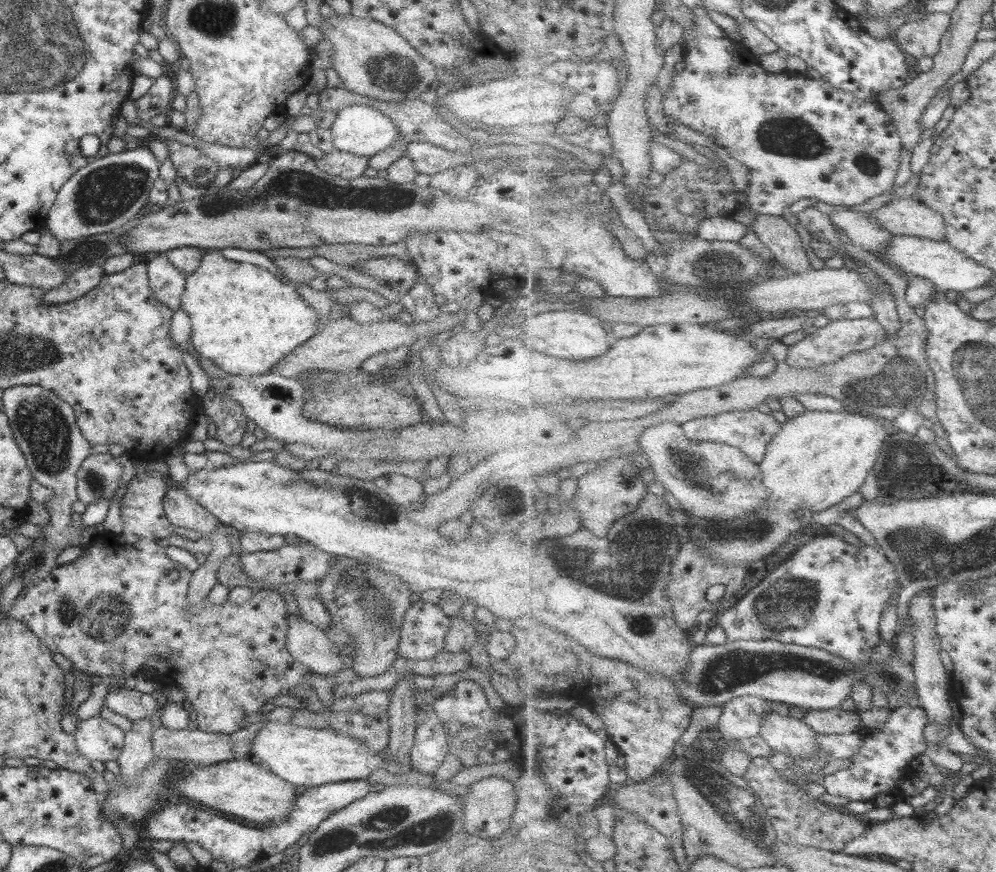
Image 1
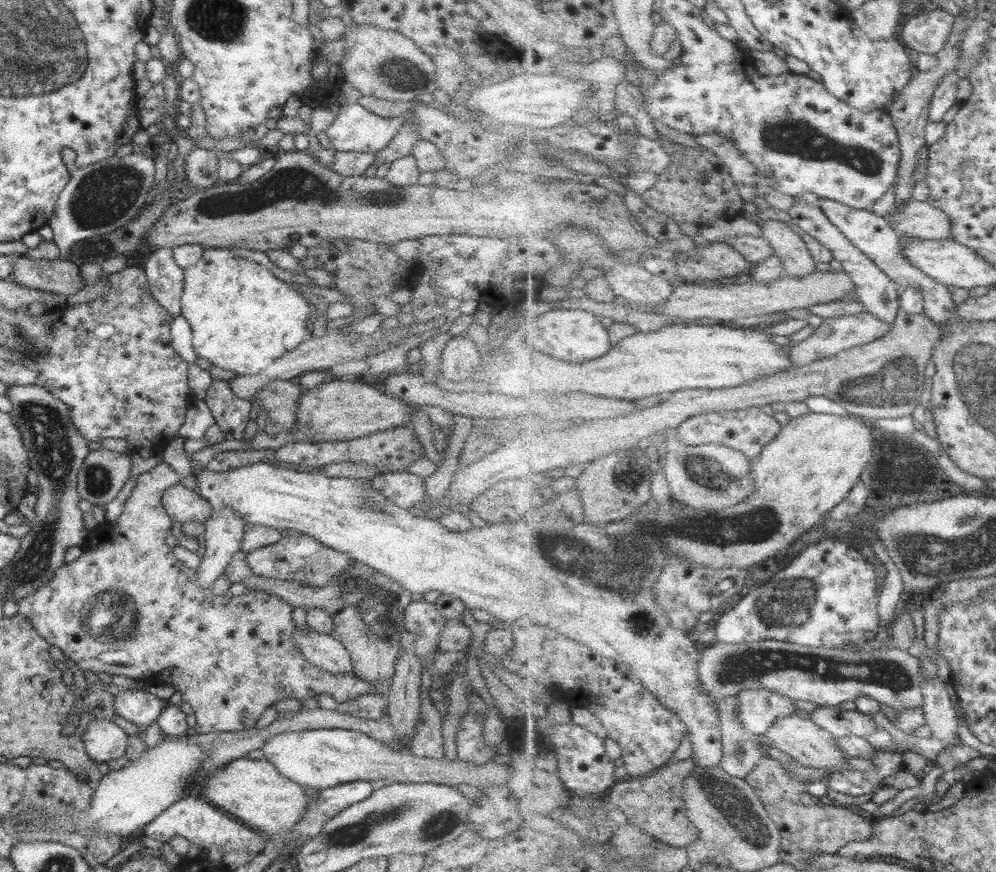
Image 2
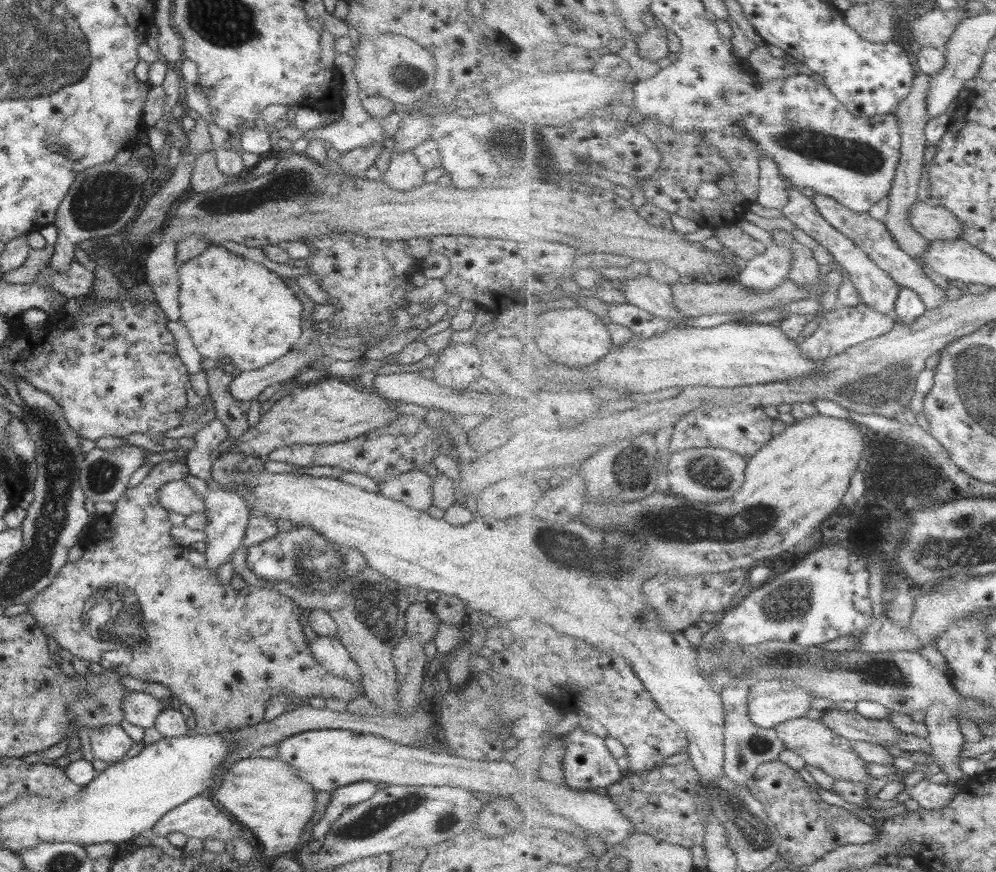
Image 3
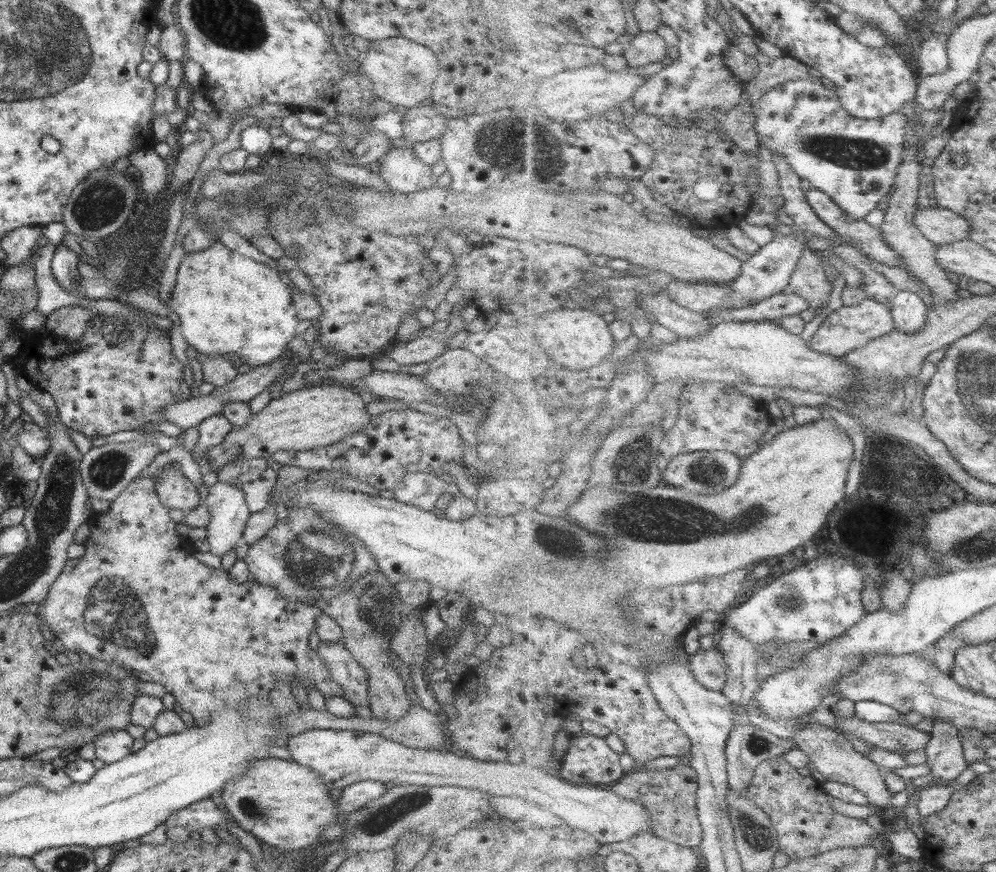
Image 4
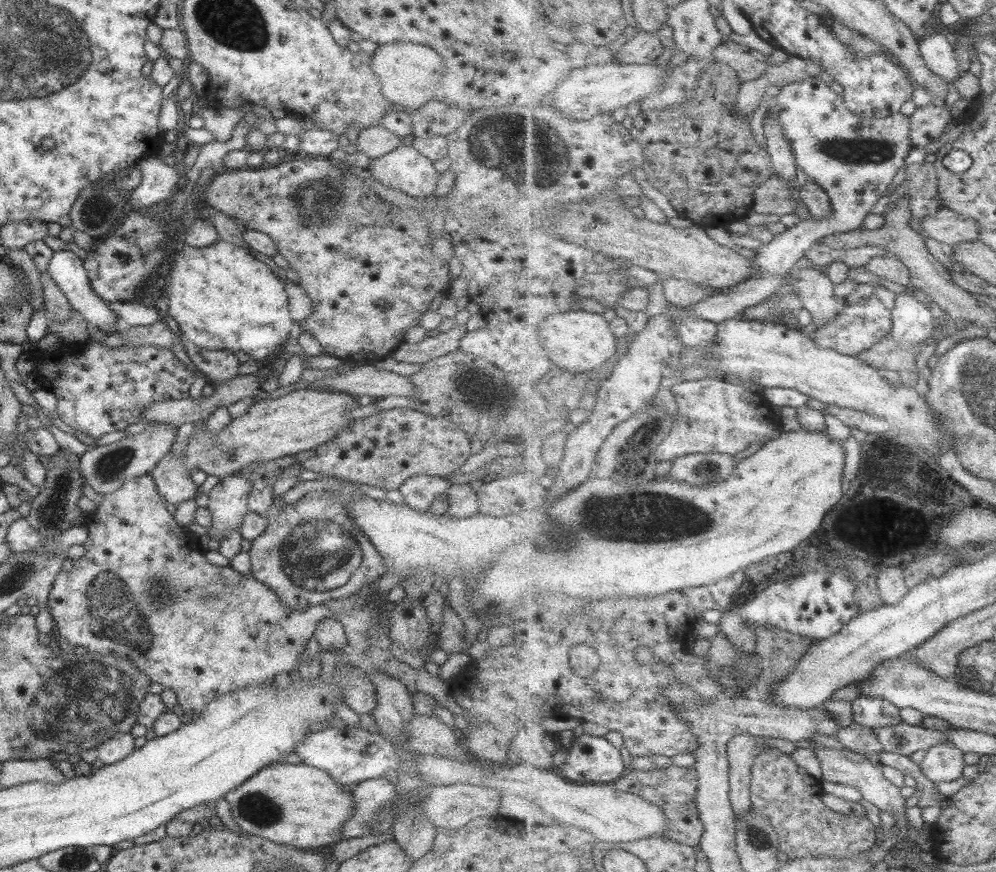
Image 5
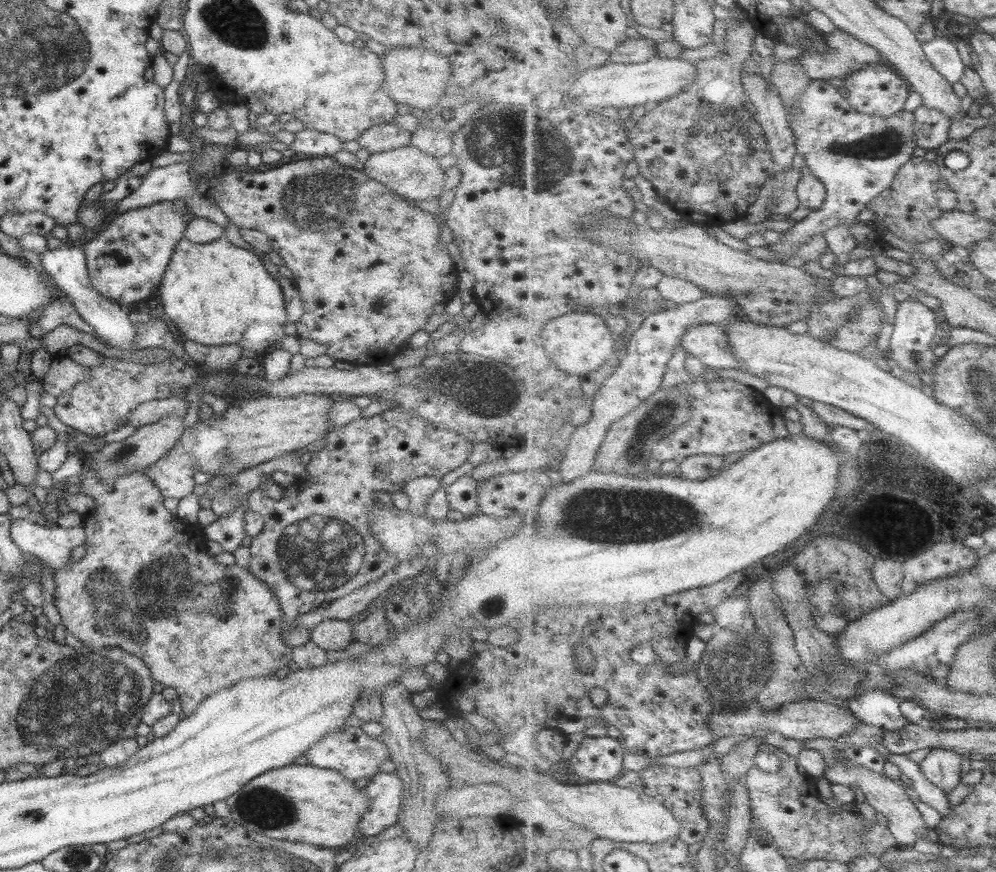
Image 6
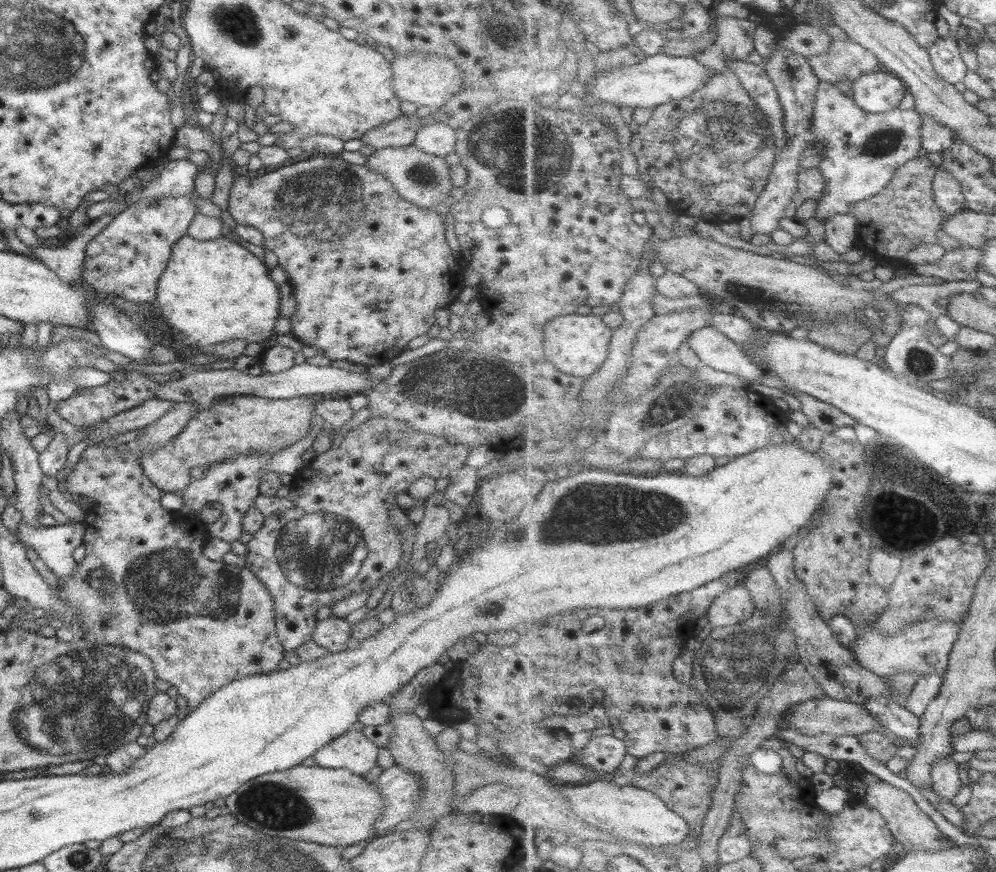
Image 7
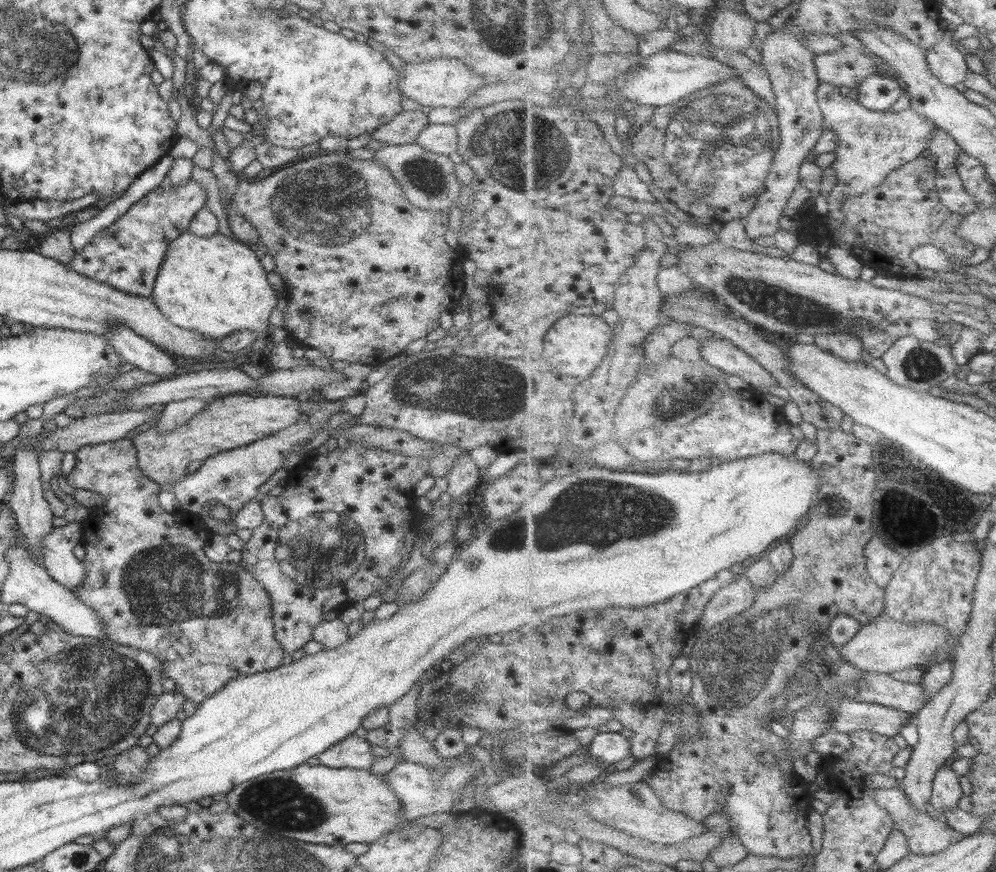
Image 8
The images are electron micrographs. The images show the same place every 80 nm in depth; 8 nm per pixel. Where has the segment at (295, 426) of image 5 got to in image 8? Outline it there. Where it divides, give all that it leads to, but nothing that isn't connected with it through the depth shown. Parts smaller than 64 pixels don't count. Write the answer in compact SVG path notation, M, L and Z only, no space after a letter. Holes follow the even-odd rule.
M228 395L216 398L197 412L185 425L169 433L157 433L149 428L145 433L132 437L131 442L137 456L137 466L143 476L159 485L161 489L172 486L188 473L187 465L193 461L205 461L223 451L245 447L252 442L285 431L287 427L297 424L301 419L301 403L291 397L272 395Z

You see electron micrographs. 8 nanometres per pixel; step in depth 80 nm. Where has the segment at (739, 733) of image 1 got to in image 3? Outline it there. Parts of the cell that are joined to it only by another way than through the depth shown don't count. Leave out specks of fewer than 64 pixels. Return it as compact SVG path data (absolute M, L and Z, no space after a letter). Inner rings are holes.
M787 679L759 681L750 690L749 716L763 729L774 728L791 719L805 717L814 696Z

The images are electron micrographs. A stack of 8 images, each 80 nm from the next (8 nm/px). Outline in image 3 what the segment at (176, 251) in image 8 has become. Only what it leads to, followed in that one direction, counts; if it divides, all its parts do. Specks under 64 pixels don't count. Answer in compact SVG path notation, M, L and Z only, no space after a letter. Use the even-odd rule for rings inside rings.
M208 244L199 256L178 264L178 273L180 315L177 320L185 325L192 345L202 358L214 360L216 364L231 362L237 373L249 372L281 358L299 340L301 303L283 283L283 278L263 265L231 253L221 245Z

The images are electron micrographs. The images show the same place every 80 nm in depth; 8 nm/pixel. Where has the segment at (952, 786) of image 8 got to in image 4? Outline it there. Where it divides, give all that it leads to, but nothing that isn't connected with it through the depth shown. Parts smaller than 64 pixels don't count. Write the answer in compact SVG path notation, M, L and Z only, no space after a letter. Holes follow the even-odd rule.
M933 717L931 740L926 746L927 761L931 774L945 782L958 779L967 768L967 760L963 754L963 742L954 724Z

